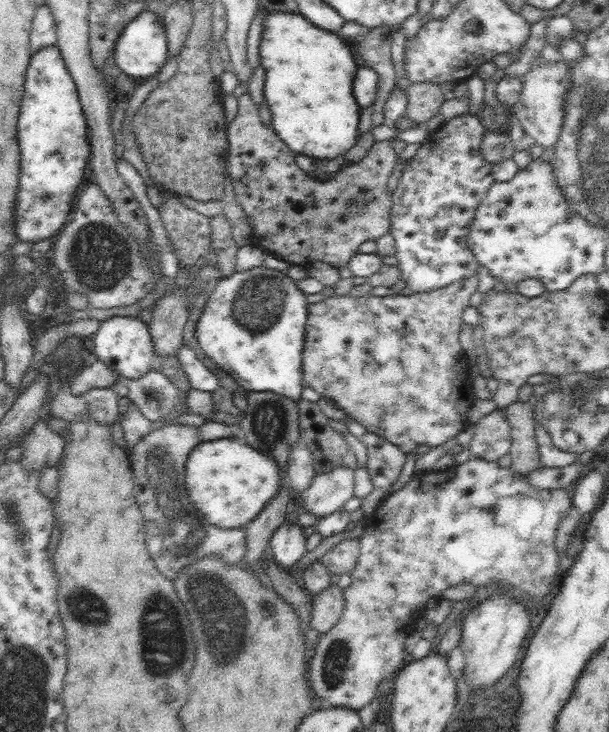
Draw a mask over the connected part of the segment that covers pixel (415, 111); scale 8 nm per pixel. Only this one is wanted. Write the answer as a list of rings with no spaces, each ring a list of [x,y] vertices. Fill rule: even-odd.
[[[412,83],[405,92],[408,96],[405,116],[418,126],[425,126],[445,102],[443,88],[437,83]]]

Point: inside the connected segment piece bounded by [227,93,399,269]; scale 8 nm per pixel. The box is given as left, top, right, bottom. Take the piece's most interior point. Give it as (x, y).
(295, 214)

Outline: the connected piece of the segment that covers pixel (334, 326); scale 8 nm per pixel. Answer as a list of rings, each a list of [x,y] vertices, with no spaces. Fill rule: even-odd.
[[[478,275],[471,276],[466,280],[453,282],[444,288],[434,288],[428,292],[413,293],[404,295],[394,293],[384,297],[364,295],[352,297],[329,293],[324,300],[308,305],[308,318],[305,324],[305,349],[302,354],[304,384],[311,386],[322,397],[331,398],[346,414],[357,420],[367,432],[379,434],[382,438],[388,439],[396,446],[399,446],[407,456],[415,453],[420,444],[427,444],[434,448],[444,442],[458,436],[465,425],[468,409],[474,404],[474,390],[472,389],[473,377],[469,373],[470,367],[467,358],[464,357],[463,348],[459,341],[461,326],[463,325],[463,309],[469,306],[472,294],[478,286]]]

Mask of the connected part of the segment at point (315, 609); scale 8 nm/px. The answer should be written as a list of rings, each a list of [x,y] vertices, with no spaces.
[[[330,585],[326,590],[311,595],[311,628],[326,633],[338,623],[344,612],[344,590],[337,585]]]

